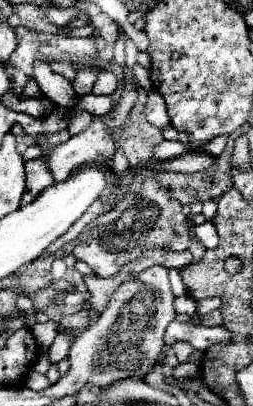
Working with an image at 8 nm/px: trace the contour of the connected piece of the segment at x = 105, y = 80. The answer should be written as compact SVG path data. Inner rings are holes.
M112 72L98 74L98 80L92 86L92 94L114 94L118 88L118 78Z

